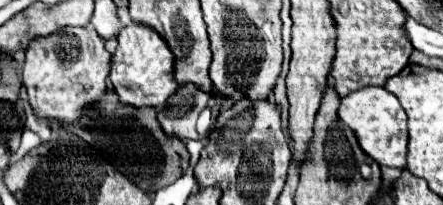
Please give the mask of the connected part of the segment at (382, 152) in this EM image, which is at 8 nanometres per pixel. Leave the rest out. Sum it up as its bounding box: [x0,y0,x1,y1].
[339,87,407,167]

